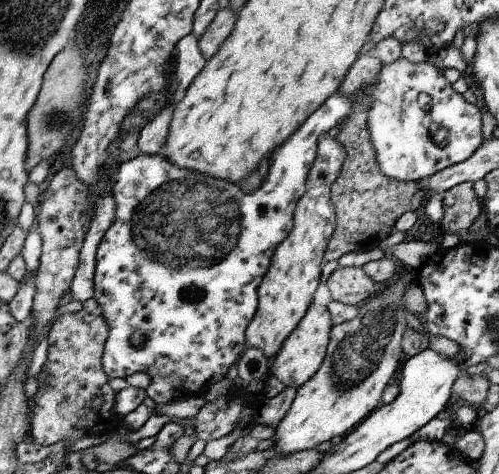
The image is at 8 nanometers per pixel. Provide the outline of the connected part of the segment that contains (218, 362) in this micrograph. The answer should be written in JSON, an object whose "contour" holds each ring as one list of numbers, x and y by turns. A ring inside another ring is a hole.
{"contour":[[335,93,333,96,328,97,327,101,321,105,321,109,317,109,317,113,313,113,295,133,293,133,293,137,289,137,289,141,285,141,283,145,278,145,275,148,275,151,271,153,270,156,270,163,271,166,269,167,268,175,265,177,264,180,262,180,261,185,259,188,252,193,245,193,237,187,237,185,233,185,231,181,223,181,223,179,215,179,215,177,209,177,209,175,203,175,203,173,197,173,197,171,187,171,185,168,180,168,178,165,175,165,172,161,169,161,165,156,162,155,162,153,159,154,143,154,137,156,136,158,133,158,132,160,123,162,117,169,116,175,115,175,115,181,114,185,112,187,112,194,114,195,115,201,116,201,116,212,115,212,115,219,113,220,113,223,109,226,109,229,105,232,105,235,103,236,103,239,101,240,101,243,99,244,99,247,96,251,96,262,95,262,95,269,94,269,94,298,96,299,98,305,99,305,99,312,102,312,101,314,104,315,104,318,108,321,108,326,110,327,109,335,107,338,107,341,104,345,104,354,102,357,102,368,104,369,104,372,110,377,121,377,121,379,129,377,129,375,133,375,133,373,137,372,143,372,147,373,150,377,150,383,145,390,145,395,149,396,151,399,155,401,156,404,166,404,171,402,177,402,173,401,173,398,179,396,180,398,184,398,185,396,189,395,199,395,199,391,201,389,205,389,205,385,208,387,211,386,213,383,217,383,217,381,221,381,224,377,227,375,227,371,229,371,229,368,231,365,235,364,236,361,239,359,239,356,245,351,247,348,246,345,246,329,249,325,249,322,253,319,253,316,255,313,257,313,257,308,259,305,258,302,258,287,260,286,261,280,263,277,265,277,265,274,267,273,267,270,269,269,269,266,271,265,271,260,275,251,275,248,283,241,288,235,289,232,293,229,294,223,293,223,293,216,294,216,294,209,296,208,297,202,299,199,301,199,301,196,306,192,307,190,307,183,308,183,308,175,311,169,311,166,313,165,313,162,315,161,316,156,316,148,318,147,317,142,319,139,319,136,322,133,331,132,334,133,334,131,339,127,340,123,347,117,350,116,350,111,352,110,352,105,354,104,354,100,351,100,350,98,346,98,343,96,340,96,338,93],[136,331,143,332,145,334,146,340,144,343,144,346,138,350,135,349,130,342,130,337,135,333]]}

